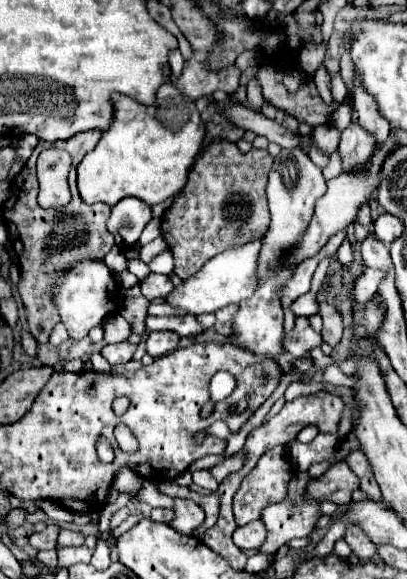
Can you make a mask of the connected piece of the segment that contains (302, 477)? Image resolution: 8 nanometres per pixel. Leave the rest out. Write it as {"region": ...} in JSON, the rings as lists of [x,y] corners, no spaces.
{"region":[[[295,472],[287,484],[287,496],[281,502],[269,502],[263,510],[261,510],[261,520],[265,524],[267,530],[267,538],[261,544],[261,548],[257,550],[259,554],[267,554],[273,556],[285,542],[293,540],[293,538],[305,538],[313,532],[315,522],[319,520],[319,504],[315,500],[305,500],[303,494],[309,482],[309,476],[305,472]]]}

